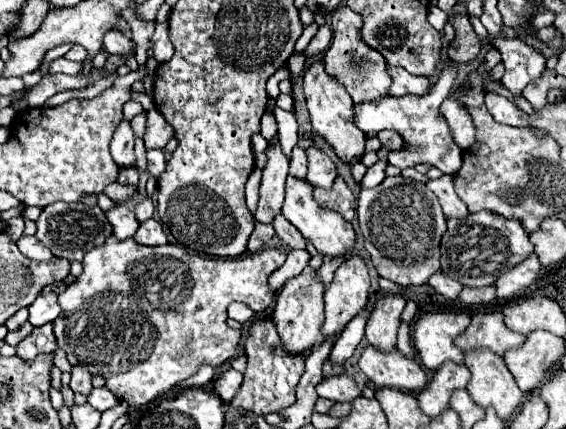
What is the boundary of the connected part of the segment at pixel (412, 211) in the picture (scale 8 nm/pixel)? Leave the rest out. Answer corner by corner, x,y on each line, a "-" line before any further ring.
381,183
373,189
361,189
357,219
365,237
365,249
381,277
397,285
423,285
441,269
439,245
447,219
439,199
425,183

